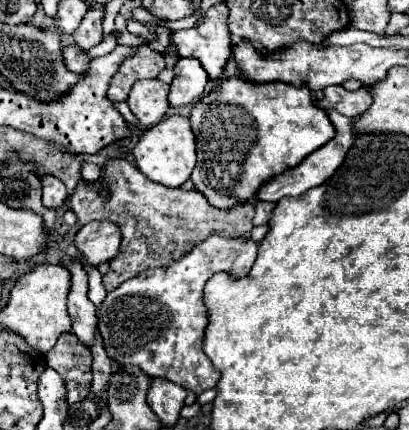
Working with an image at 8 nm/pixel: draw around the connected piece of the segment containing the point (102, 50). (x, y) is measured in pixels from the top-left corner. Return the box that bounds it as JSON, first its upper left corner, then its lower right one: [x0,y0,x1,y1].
[88,34,116,58]

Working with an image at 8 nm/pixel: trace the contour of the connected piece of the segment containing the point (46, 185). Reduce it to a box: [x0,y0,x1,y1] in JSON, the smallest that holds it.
[42,176,66,208]

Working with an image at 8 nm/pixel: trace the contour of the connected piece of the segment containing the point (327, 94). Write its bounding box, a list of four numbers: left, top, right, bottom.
[318,86,372,118]

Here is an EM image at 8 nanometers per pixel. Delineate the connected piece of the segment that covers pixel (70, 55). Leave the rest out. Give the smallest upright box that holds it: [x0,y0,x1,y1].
[62,46,90,74]

